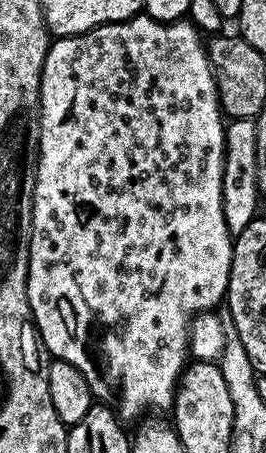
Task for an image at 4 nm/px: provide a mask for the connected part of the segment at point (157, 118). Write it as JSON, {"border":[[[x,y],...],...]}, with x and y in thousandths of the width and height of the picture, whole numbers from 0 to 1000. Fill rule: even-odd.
{"border":[[[504,35],[474,49],[402,49],[365,57],[323,75],[229,79],[188,99],[177,132],[154,161],[154,280],[147,283],[147,336],[139,338],[139,386],[132,389],[132,424],[124,426],[124,466],[117,468],[117,521],[109,523],[109,607],[102,609],[102,653],[124,691],[124,715],[139,724],[147,753],[173,775],[199,779],[203,792],[282,804],[297,821],[327,839],[335,861],[368,890],[391,892],[459,927],[526,925],[549,909],[635,909],[650,901],[650,879],[665,872],[665,854],[680,826],[703,806],[711,779],[711,724],[729,700],[759,689],[797,687],[816,673],[850,664],[861,645],[861,603],[868,600],[868,565],[876,563],[880,519],[865,517],[838,486],[838,353],[846,351],[846,283],[853,269],[831,249],[831,219],[816,214],[816,177],[801,168],[801,146],[786,137],[786,115],[763,91],[759,68],[722,49],[586,49],[556,35]]]}

